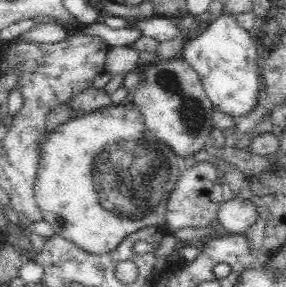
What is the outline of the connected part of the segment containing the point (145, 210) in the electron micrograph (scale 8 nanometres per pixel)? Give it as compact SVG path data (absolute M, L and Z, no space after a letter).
M128 99L123 103L111 103L99 110L75 115L61 127L55 129L45 141L42 141L34 192L36 202L42 211L42 218L53 226L55 233L72 241L75 245L80 245L81 249L99 255L99 253L107 253L113 247L117 247L121 243L121 239L124 239L133 231L147 226L158 226L158 223L161 223L161 220L164 219L169 194L173 191L180 173L179 156L167 144L161 142L157 135L149 132L141 111Z

